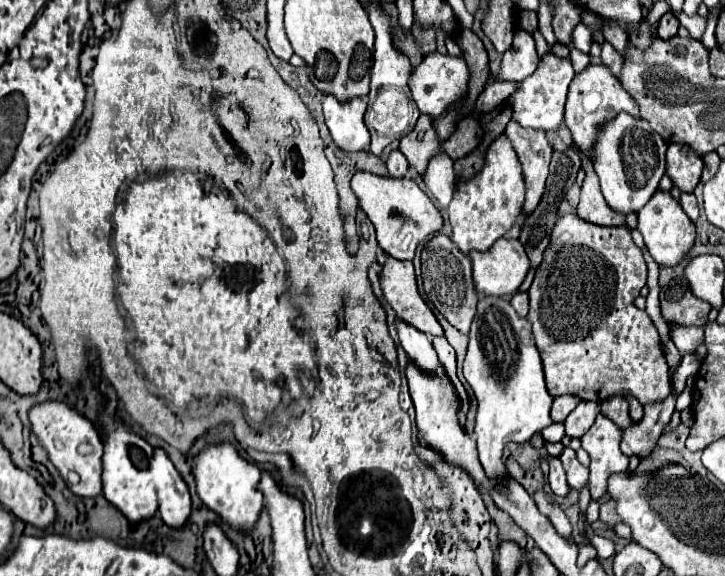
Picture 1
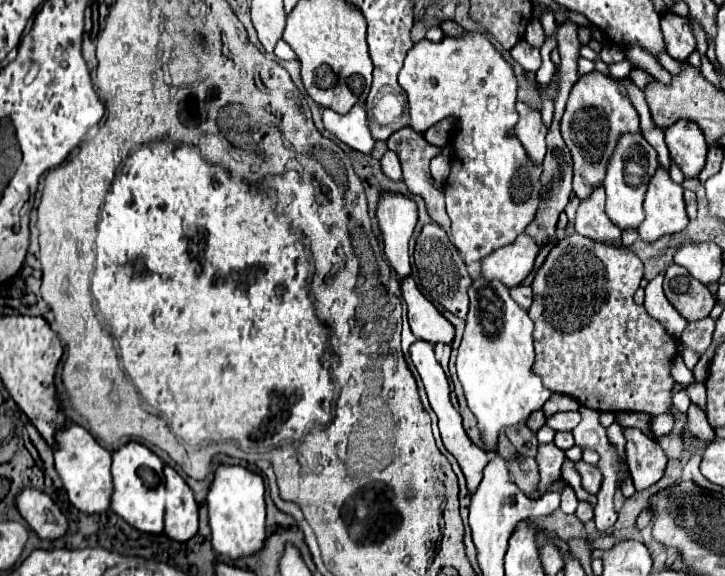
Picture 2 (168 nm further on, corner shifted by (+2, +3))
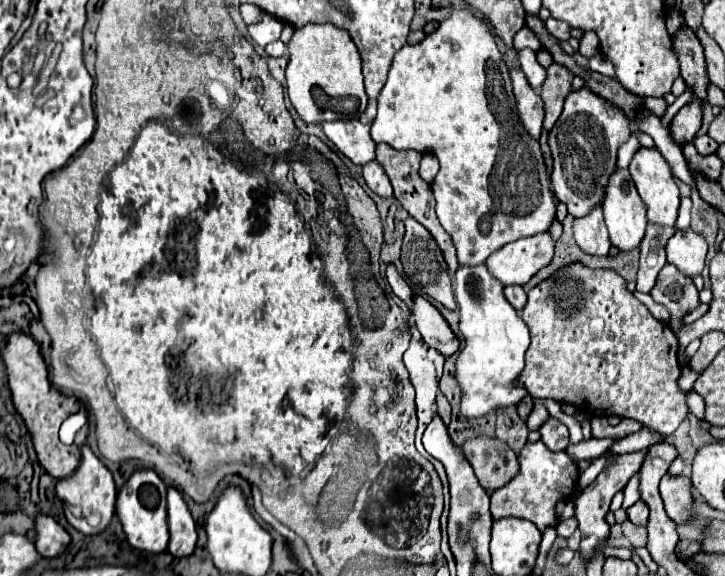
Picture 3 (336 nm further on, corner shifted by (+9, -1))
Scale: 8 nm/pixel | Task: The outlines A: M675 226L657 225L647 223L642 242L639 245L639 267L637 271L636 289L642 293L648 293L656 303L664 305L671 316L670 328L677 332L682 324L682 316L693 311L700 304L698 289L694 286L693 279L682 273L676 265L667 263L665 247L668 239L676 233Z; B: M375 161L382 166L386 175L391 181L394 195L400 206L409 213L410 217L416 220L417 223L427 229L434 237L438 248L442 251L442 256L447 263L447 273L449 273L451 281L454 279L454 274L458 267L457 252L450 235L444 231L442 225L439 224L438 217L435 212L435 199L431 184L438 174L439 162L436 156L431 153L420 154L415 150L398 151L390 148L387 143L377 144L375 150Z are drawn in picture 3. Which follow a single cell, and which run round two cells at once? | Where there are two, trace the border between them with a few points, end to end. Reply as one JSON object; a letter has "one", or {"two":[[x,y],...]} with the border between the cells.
{"A":{"two":[[666,262],[657,273],[649,294]]},"B":{"two":[[423,154],[420,159],[418,173],[430,184]]}}

